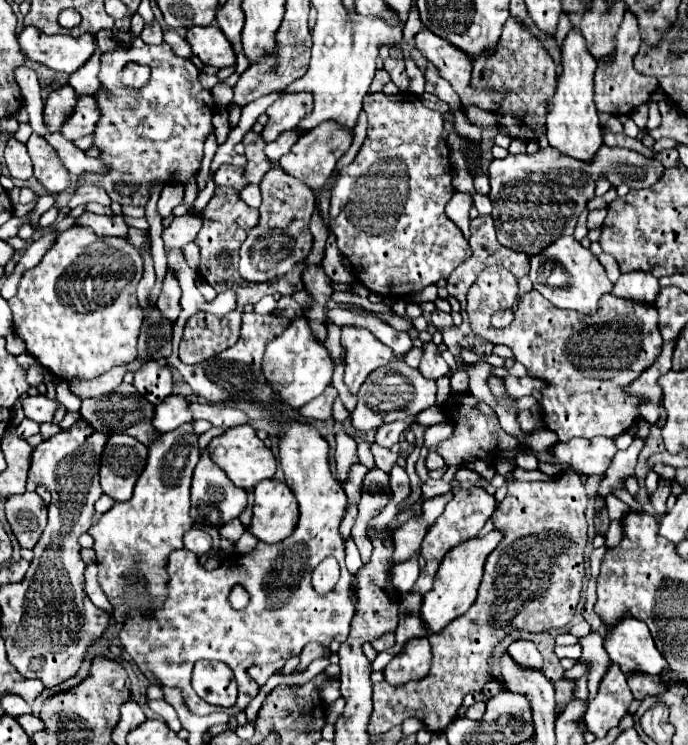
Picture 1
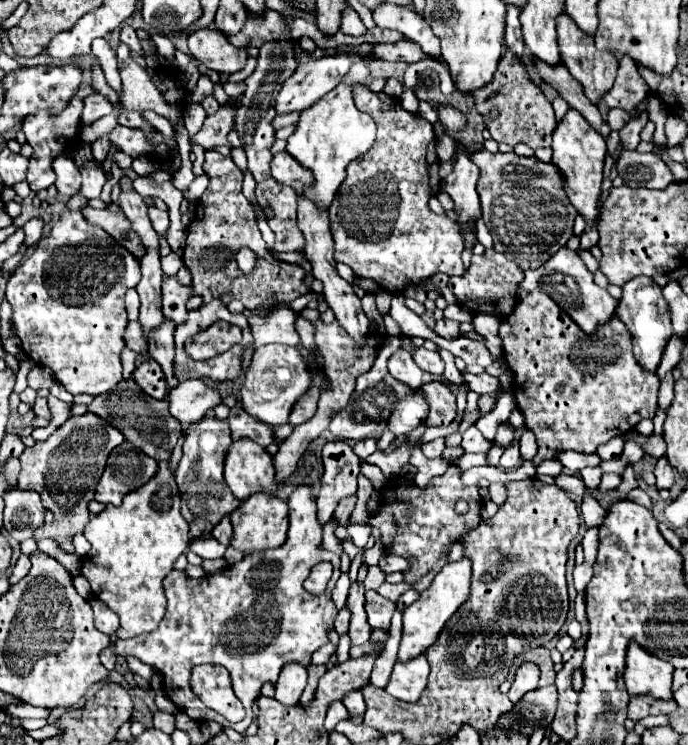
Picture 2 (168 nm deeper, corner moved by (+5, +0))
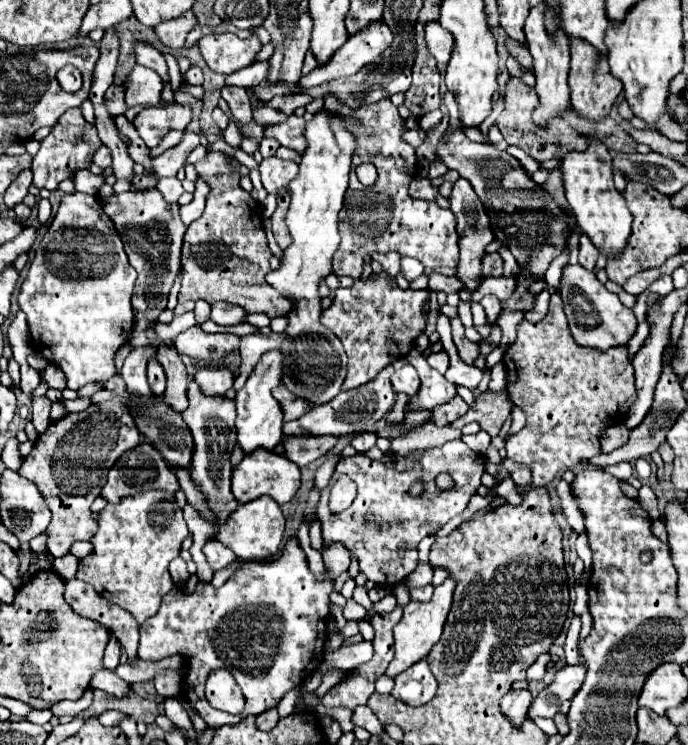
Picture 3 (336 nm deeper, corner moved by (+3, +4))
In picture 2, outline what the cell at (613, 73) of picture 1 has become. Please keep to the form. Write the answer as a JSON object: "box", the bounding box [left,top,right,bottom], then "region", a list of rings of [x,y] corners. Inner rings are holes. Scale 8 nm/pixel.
{"box":[601,57,649,111],"region":[[[621,57],[615,85],[601,99],[607,103],[607,107],[635,111],[635,105],[643,101],[647,95],[649,95],[649,87],[645,85],[643,77],[637,73],[635,61],[631,61],[631,57]]]}

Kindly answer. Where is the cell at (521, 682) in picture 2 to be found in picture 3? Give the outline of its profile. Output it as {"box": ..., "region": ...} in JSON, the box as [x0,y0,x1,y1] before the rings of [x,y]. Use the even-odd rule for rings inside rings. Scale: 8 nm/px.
{"box":[501,689,531,729],"region":[[[511,689],[501,699],[501,711],[505,713],[505,717],[509,717],[509,721],[517,729],[527,719],[529,707],[531,707],[531,693],[529,691],[523,691],[523,689]]]}

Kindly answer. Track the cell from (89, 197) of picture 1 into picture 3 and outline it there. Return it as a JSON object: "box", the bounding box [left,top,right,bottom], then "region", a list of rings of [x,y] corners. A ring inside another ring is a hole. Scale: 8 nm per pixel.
{"box":[93,145,111,169],"region":[[[105,145],[97,149],[97,153],[95,153],[95,157],[93,157],[93,163],[97,163],[97,165],[103,167],[103,169],[111,167],[111,153],[109,153],[109,149],[107,149]]]}

